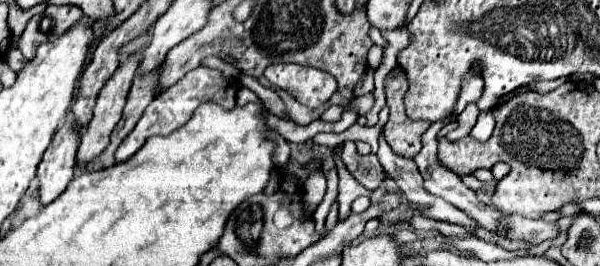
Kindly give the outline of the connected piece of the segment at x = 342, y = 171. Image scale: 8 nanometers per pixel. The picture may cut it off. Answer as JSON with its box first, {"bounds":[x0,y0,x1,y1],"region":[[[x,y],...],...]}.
{"bounds":[337,156,369,218],"region":[[[337,156],[337,172],[339,172],[339,218],[345,218],[351,212],[351,202],[361,196],[361,194],[369,194],[369,190],[365,186],[361,186],[343,166],[343,162]]]}

